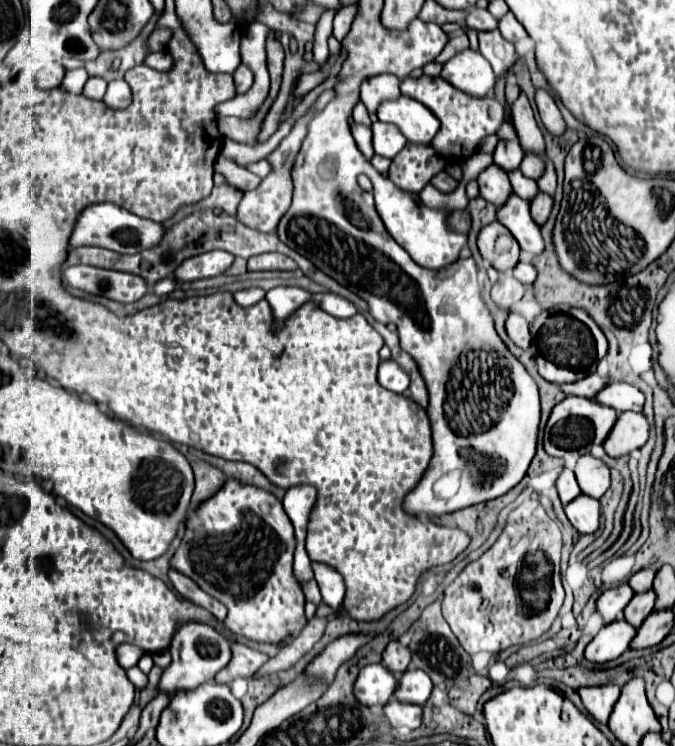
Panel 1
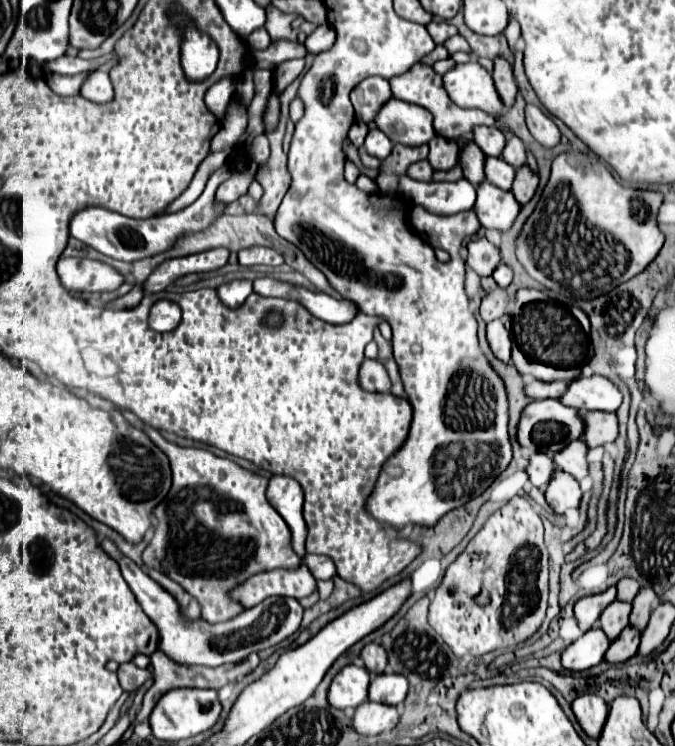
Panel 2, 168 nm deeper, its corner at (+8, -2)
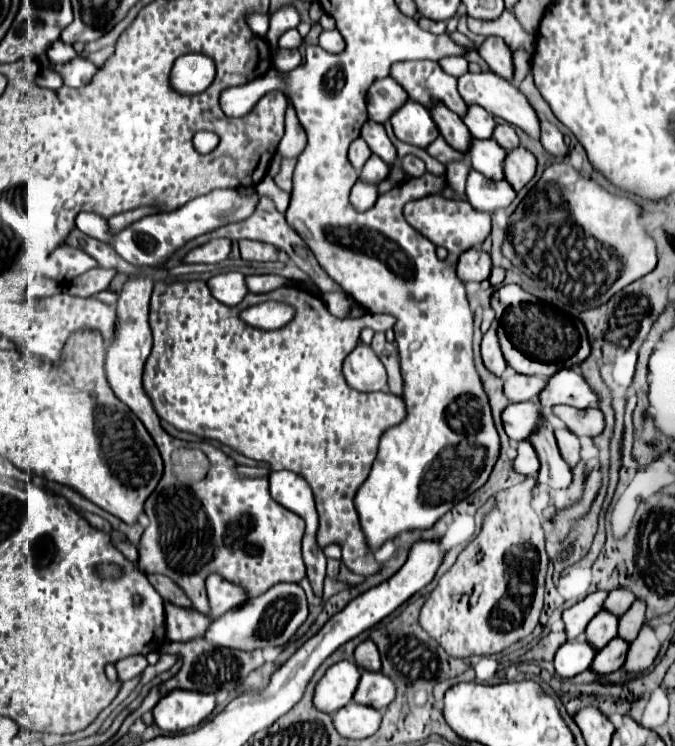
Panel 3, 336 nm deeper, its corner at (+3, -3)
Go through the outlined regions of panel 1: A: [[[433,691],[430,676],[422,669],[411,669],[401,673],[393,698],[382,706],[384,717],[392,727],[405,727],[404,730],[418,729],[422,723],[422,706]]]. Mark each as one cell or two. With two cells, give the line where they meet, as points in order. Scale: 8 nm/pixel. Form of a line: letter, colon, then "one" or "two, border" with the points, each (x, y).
A: two, border (393, 698), (407, 702), (421, 706)

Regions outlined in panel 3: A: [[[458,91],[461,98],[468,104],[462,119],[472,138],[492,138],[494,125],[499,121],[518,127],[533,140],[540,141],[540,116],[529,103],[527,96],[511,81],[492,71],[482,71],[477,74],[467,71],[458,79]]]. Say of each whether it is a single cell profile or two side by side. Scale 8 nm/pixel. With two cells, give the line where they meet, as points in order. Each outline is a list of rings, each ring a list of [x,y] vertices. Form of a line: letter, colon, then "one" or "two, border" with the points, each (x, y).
A: two, border (468, 105), (470, 103), (479, 104), (498, 120)

